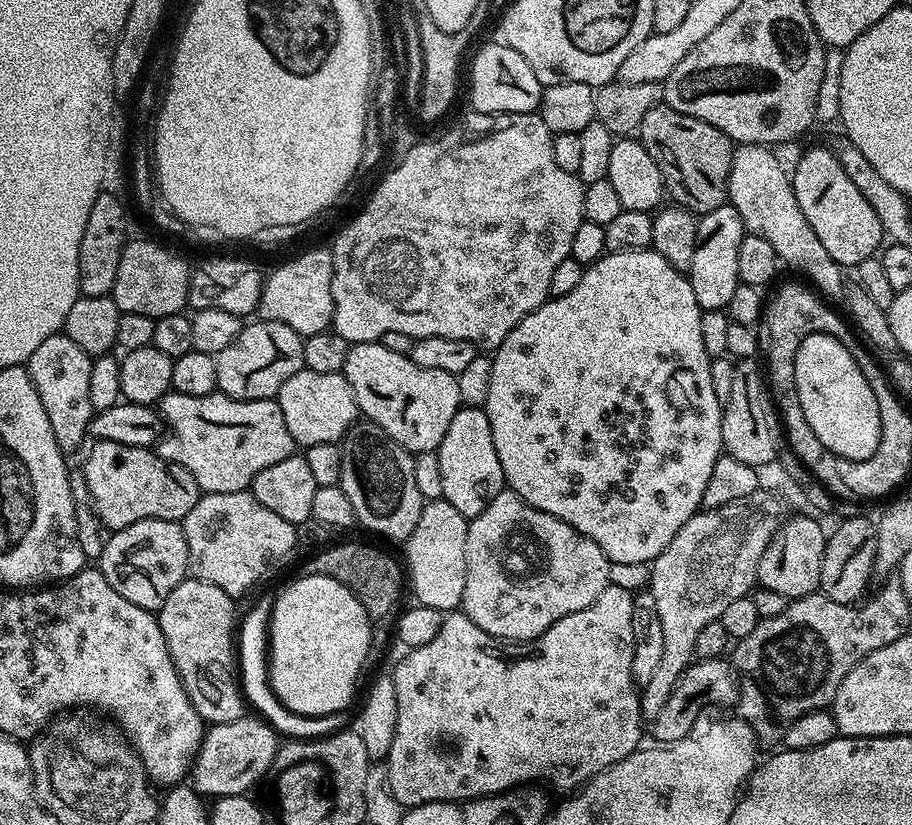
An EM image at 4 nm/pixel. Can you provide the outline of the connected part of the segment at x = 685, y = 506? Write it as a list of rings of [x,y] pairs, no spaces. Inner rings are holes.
[[[655,250],[611,252],[584,269],[574,290],[565,296],[552,296],[538,310],[534,310],[494,350],[490,370],[490,394],[486,411],[502,462],[505,485],[518,493],[526,503],[552,516],[559,516],[589,536],[604,551],[613,565],[644,564],[656,560],[668,543],[686,526],[689,518],[701,511],[700,504],[708,492],[708,483],[717,458],[722,454],[722,402],[714,394],[710,374],[712,361],[703,345],[700,303],[694,298],[691,279],[675,268],[666,257]]]

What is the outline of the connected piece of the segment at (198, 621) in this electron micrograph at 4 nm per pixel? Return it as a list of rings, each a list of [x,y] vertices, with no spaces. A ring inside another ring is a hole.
[[[185,578],[158,609],[162,634],[174,658],[174,666],[178,670],[186,694],[200,712],[200,717],[209,725],[234,722],[235,719],[242,719],[246,715],[246,699],[238,679],[237,641],[234,639],[238,632],[238,614],[236,616],[236,608],[232,604],[235,604],[233,597],[218,590],[218,586],[195,578]]]

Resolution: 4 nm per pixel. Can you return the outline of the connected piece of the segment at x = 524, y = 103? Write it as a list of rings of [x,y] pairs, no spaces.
[[[497,42],[477,50],[472,60],[472,85],[468,88],[473,113],[536,112],[540,106],[541,91],[541,77],[534,74],[530,62],[526,62],[526,58],[522,58],[522,54],[509,44]]]

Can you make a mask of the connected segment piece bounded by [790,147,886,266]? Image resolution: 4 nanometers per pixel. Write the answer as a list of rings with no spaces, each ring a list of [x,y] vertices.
[[[831,147],[812,148],[809,152],[807,149],[791,169],[790,179],[794,198],[798,198],[806,222],[810,222],[814,234],[818,234],[818,242],[826,246],[826,254],[830,254],[834,262],[841,266],[855,266],[881,251],[886,237],[878,214],[874,214],[870,202],[862,198],[858,186],[850,182],[850,174],[846,174]]]

